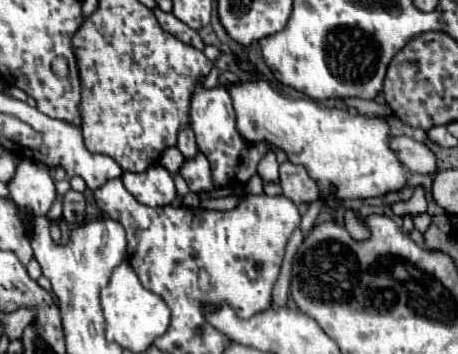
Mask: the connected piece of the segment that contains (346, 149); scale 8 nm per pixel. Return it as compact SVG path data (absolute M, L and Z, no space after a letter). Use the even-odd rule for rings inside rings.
M251 79L241 83L231 83L229 95L235 107L237 117L237 131L247 143L265 141L271 147L283 149L287 159L295 165L307 167L307 173L321 181L321 189L329 189L335 185L337 197L341 199L363 199L363 197L377 197L387 191L397 191L407 181L405 167L397 161L395 153L389 149L389 125L383 119L367 119L363 115L349 115L345 109L337 107L319 107L313 99L291 99L277 93L267 81Z

